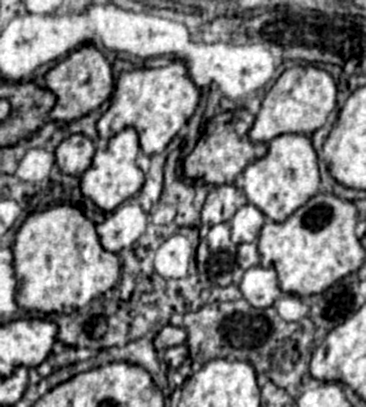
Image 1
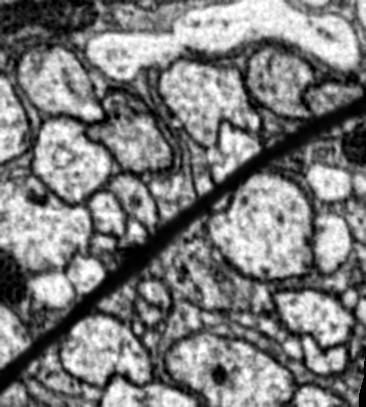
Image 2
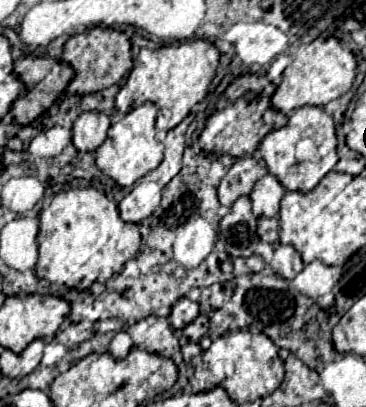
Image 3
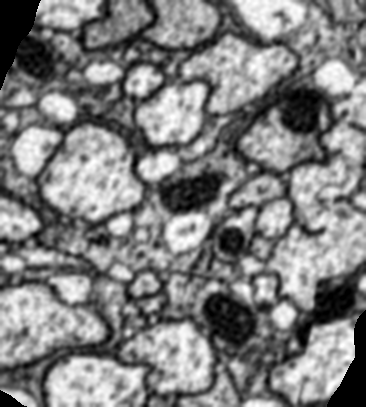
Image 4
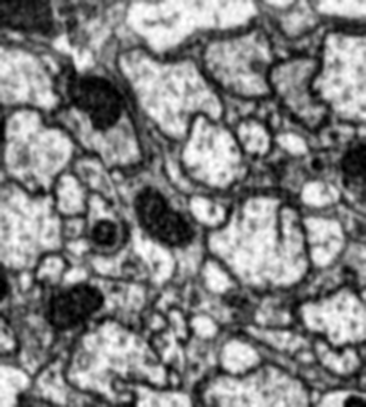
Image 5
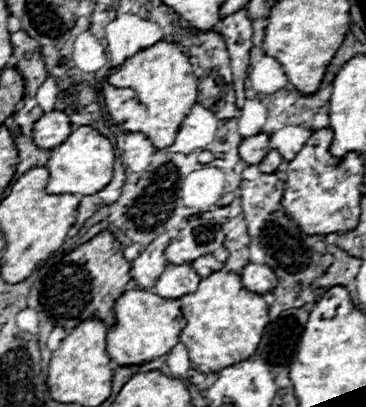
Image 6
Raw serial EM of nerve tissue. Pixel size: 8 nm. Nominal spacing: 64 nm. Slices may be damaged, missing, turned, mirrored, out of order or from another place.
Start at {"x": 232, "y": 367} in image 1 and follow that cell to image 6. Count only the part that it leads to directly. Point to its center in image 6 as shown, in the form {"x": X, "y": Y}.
{"x": 322, "y": 195}

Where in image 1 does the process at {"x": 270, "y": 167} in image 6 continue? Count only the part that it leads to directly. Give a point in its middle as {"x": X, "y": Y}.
{"x": 175, "y": 356}

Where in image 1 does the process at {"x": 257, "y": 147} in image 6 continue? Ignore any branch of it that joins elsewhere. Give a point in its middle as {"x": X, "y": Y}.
{"x": 171, "y": 336}

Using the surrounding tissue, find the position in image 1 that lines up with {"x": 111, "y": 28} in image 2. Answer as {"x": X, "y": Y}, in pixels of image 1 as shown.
{"x": 247, "y": 41}

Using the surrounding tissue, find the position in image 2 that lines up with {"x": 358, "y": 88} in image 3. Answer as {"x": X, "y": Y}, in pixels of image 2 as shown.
{"x": 13, "y": 90}

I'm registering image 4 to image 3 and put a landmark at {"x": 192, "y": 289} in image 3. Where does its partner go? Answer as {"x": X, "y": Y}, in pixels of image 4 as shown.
{"x": 164, "y": 270}

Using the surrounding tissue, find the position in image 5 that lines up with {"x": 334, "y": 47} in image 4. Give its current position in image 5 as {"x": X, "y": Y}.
{"x": 89, "y": 34}

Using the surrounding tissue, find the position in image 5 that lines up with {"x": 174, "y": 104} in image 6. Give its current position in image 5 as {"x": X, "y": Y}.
{"x": 242, "y": 259}

